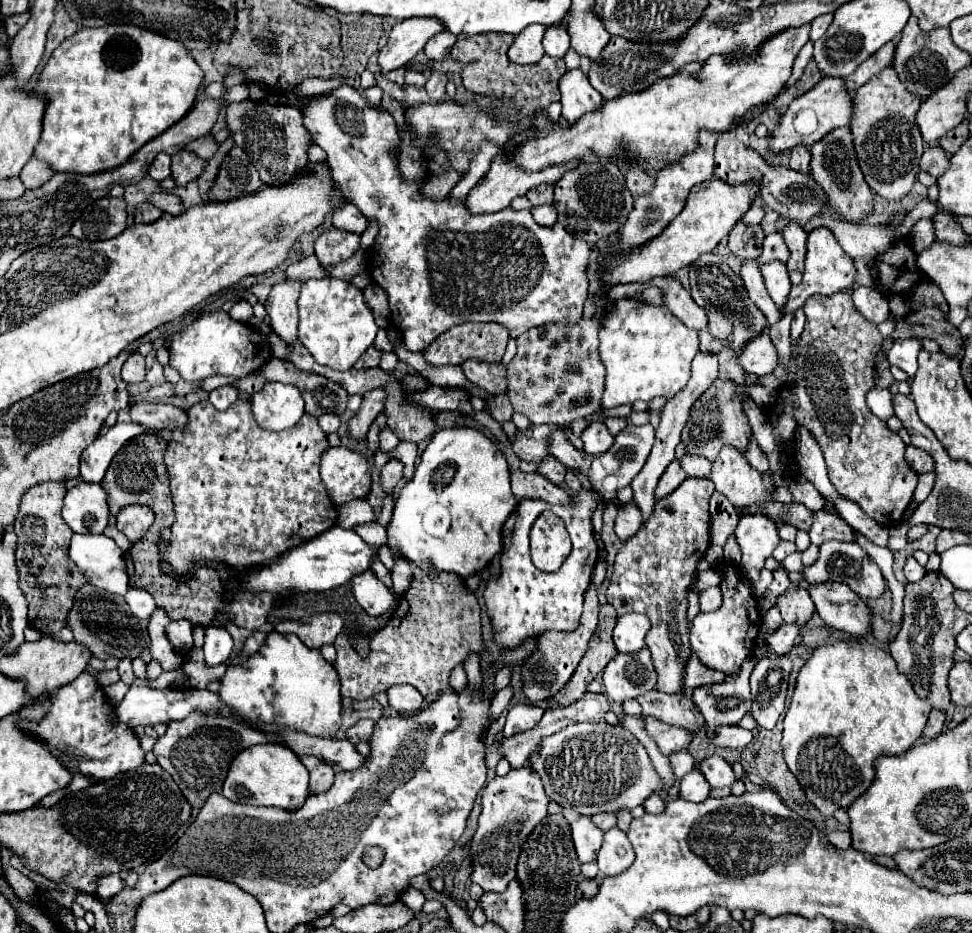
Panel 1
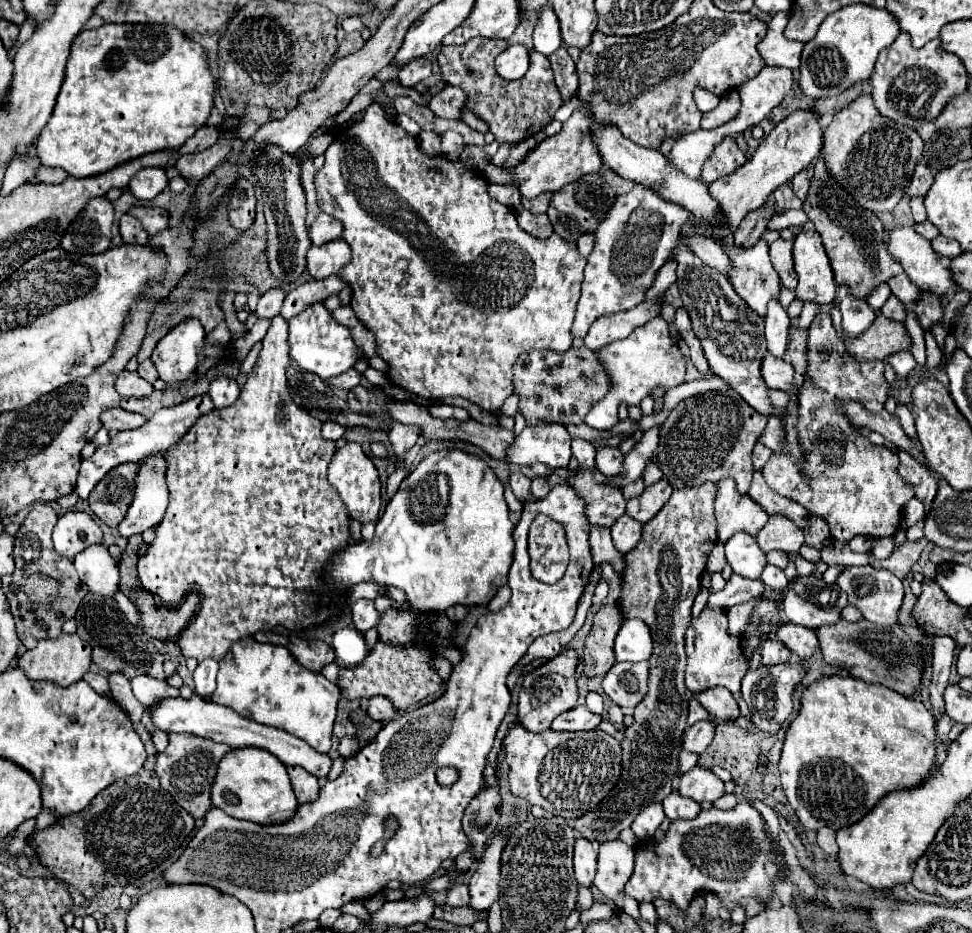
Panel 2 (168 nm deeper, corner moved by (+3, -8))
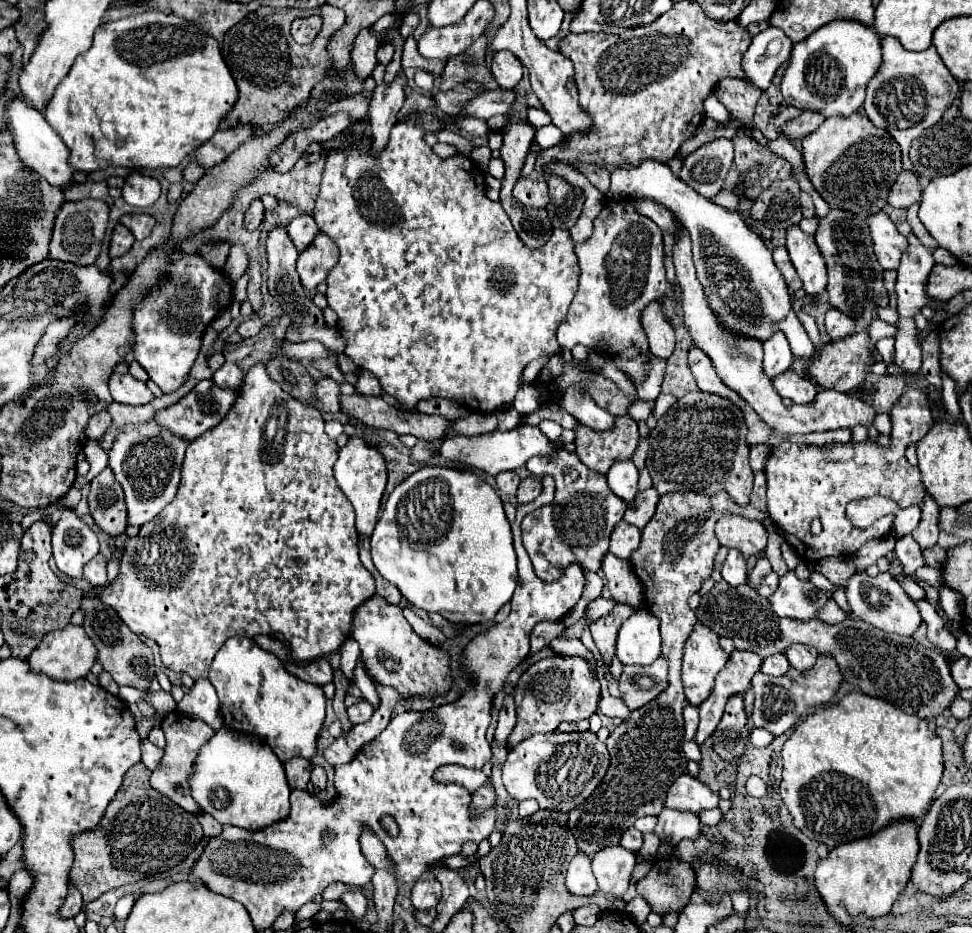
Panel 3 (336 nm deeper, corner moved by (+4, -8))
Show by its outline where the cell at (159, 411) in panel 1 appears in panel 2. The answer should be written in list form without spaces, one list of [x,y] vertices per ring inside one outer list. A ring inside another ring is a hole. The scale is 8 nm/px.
[[[121,407],[117,409],[105,409],[99,417],[99,421],[103,423],[103,427],[107,431],[127,431],[127,429],[137,429],[145,423],[145,417],[139,415],[139,413],[129,413],[129,411],[123,411]]]

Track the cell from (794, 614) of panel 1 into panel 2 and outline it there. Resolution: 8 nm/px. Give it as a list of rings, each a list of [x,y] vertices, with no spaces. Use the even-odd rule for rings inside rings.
[[[785,623],[783,627],[779,627],[777,639],[789,651],[793,651],[799,659],[813,657],[817,647],[819,647],[819,641],[815,639],[815,633],[811,629],[805,629],[805,627],[799,627],[799,625],[791,625],[791,623]]]

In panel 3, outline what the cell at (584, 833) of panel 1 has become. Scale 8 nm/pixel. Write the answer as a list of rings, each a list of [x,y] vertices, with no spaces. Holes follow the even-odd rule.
[[[580,851],[574,855],[574,859],[568,865],[568,873],[566,873],[566,887],[570,893],[594,895],[598,891],[590,863],[592,861],[588,855],[582,855]]]

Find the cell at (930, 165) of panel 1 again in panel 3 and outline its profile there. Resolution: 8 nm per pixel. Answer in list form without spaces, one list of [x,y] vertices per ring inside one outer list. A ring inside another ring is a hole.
[[[902,171],[888,195],[888,203],[894,207],[910,207],[912,203],[918,203],[922,195],[922,187],[920,187],[920,179],[914,171]]]

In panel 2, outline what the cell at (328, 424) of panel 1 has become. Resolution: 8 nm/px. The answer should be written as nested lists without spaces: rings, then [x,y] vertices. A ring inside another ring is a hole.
[[[331,421],[323,423],[323,437],[325,437],[325,439],[337,441],[337,439],[343,437],[343,433],[345,433],[345,427],[343,427],[343,425],[339,425],[339,423],[331,423]]]

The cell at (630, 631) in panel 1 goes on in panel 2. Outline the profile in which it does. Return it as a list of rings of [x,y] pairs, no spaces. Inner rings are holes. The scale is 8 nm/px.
[[[625,619],[615,639],[617,661],[639,663],[649,659],[651,653],[653,653],[653,639],[649,627],[641,619]]]

